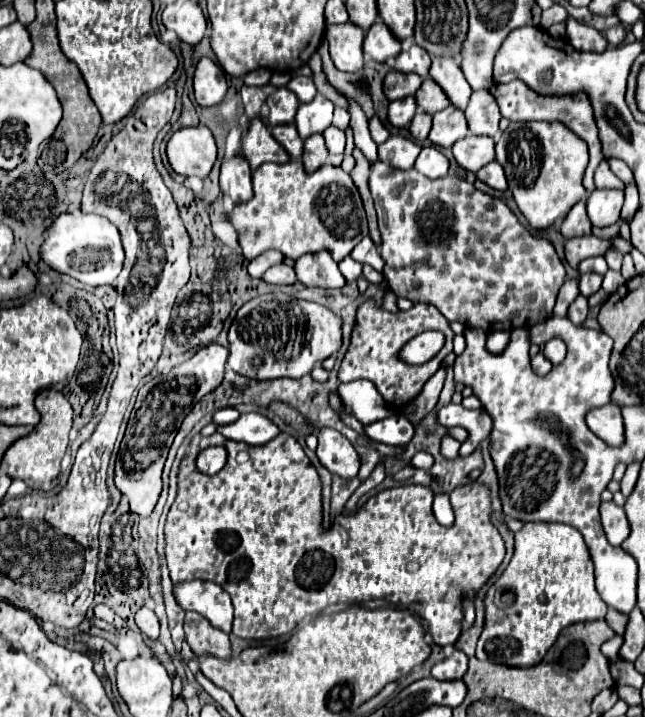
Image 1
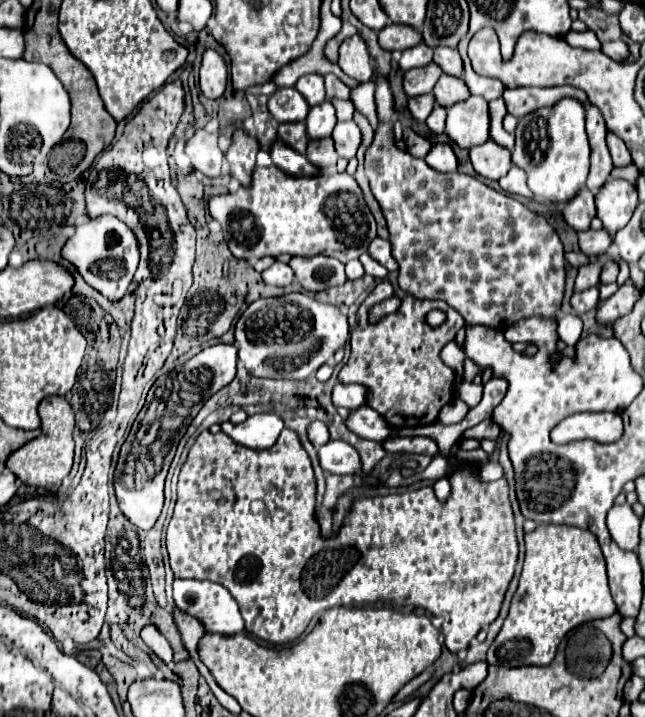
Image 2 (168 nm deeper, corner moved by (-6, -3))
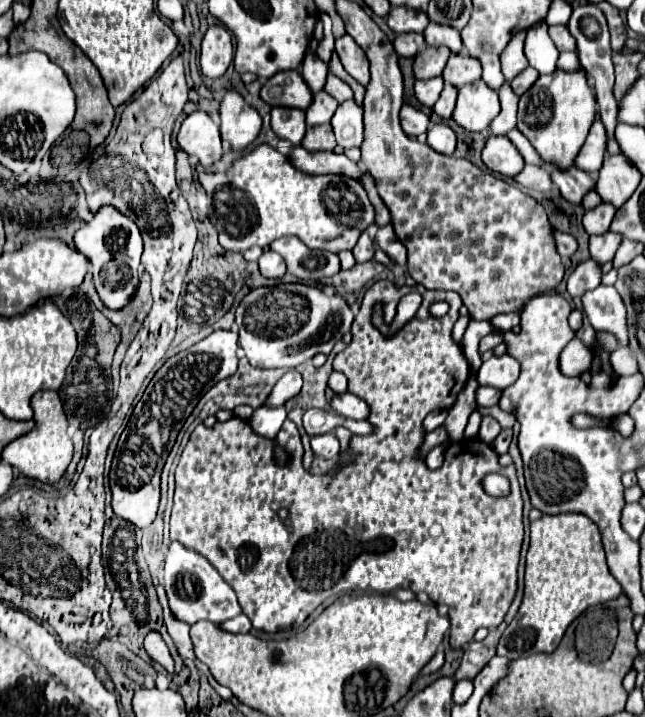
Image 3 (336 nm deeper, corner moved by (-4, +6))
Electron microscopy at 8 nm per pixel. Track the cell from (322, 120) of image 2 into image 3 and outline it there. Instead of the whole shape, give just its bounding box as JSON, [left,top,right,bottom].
[307,91,337,127]

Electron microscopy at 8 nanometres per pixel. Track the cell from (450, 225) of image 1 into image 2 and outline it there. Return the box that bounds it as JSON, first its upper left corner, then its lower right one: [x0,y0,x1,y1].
[365,76,565,330]

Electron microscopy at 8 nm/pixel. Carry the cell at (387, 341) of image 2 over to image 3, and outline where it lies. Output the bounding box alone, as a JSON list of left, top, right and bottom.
[171,281,523,649]

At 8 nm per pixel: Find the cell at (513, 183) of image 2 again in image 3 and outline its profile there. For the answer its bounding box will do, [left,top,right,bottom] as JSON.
[515,165,551,191]

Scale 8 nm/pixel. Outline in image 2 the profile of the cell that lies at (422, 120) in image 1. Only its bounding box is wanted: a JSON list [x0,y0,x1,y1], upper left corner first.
[427,106,447,134]

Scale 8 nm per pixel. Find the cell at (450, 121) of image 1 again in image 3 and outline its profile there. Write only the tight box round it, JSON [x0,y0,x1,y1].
[453,79,499,131]

